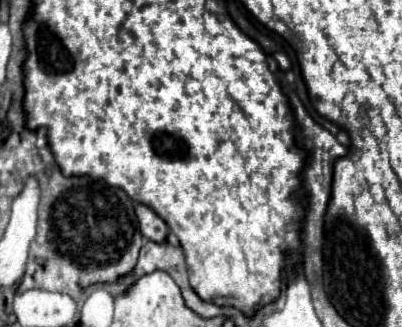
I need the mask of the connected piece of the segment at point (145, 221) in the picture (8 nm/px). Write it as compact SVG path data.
M137 204L135 206L135 214L139 220L139 230L145 238L153 240L153 242L161 242L167 238L167 224L145 204Z

